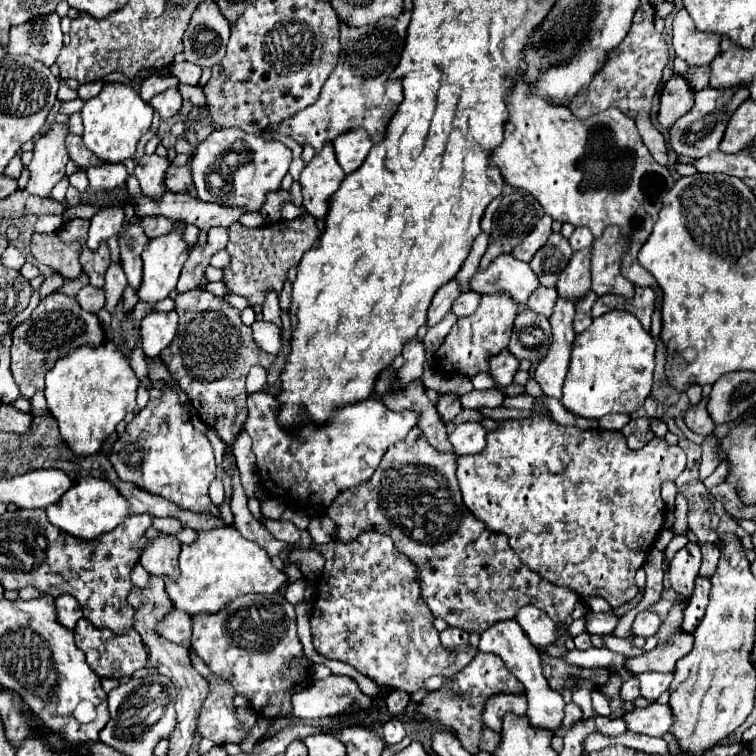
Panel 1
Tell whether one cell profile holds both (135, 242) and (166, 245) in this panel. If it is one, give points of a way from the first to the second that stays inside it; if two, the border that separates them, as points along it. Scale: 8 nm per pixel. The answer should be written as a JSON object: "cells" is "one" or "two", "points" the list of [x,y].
{"cells":"two","points":[[136,290],[137,288],[139,288],[140,281],[143,277],[143,265],[141,254],[144,252],[144,249],[150,244],[150,241],[152,239]]}

